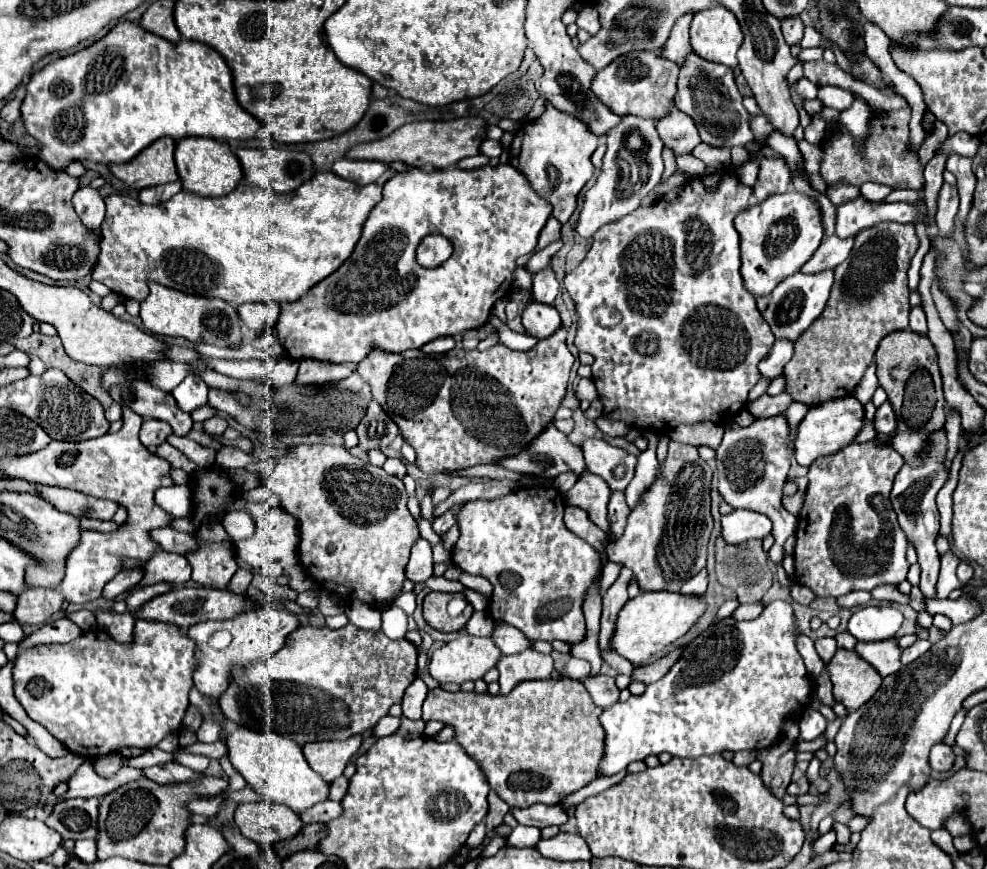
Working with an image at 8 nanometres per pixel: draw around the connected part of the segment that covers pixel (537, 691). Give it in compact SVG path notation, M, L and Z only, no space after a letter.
M545 679L545 681L527 681L527 683L519 683L509 695L497 695L497 697L491 697L489 693L483 693L483 695L477 695L477 693L465 693L465 691L457 691L457 693L447 693L443 689L431 689L427 693L427 699L423 703L423 721L431 721L431 719L437 719L445 725L451 725L455 727L455 739L461 743L461 747L467 751L469 757L473 757L479 767L483 769L483 773L487 775L487 781L491 785L491 789L497 791L497 795L509 805L509 807L531 807L535 803L545 803L545 805L559 805L567 795L571 795L573 791L585 787L587 783L591 783L597 775L599 775L599 763L603 759L603 753L605 753L605 729L601 727L599 723L599 715L603 713L603 709L599 705L593 703L591 695L587 693L585 685L579 683L579 681L573 681L573 679Z

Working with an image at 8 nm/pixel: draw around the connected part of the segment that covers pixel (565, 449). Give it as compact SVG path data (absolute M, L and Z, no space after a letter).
M549 425L537 439L535 439L535 443L531 443L531 447L527 447L525 451L521 451L519 453L519 457L515 457L515 459L503 459L503 463L499 463L499 465L503 465L505 469L509 469L509 471L517 471L517 473L525 473L525 475L537 475L537 477L541 477L541 479L547 479L547 481L553 481L559 473L575 473L577 477L583 477L583 473L587 471L585 469L585 463L583 463L583 451L581 451L581 447L579 445L573 445L569 439L567 439L567 435L565 433L559 433L559 429L555 429L555 425Z

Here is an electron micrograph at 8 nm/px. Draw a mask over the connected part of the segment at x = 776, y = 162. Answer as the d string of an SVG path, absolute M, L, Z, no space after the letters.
M763 157L759 161L759 177L753 187L755 201L763 201L767 199L767 195L787 191L789 179L791 179L789 165L783 157Z

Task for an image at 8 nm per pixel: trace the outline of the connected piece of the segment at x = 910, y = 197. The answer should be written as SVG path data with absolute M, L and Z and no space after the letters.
M891 191L891 195L887 195L885 203L891 201L917 201L921 197L921 191Z

